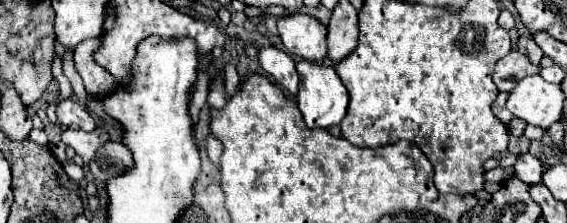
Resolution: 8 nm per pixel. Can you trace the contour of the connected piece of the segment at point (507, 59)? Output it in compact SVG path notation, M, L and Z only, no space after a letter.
M510 51L508 55L504 55L498 63L496 63L496 71L494 71L494 83L498 87L498 91L512 91L514 85L528 77L538 73L540 67L530 63L530 59L526 59L526 55L518 53L518 51Z

